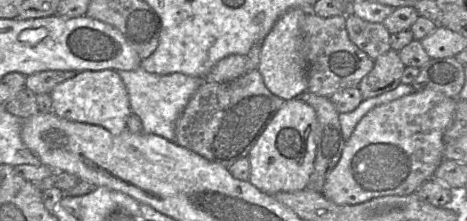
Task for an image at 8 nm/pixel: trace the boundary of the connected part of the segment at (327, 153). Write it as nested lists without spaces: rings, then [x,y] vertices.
[[[305,91],[298,98],[313,107],[317,118],[316,156],[305,189],[321,192],[327,176],[338,163],[345,144],[339,113],[329,97]]]

